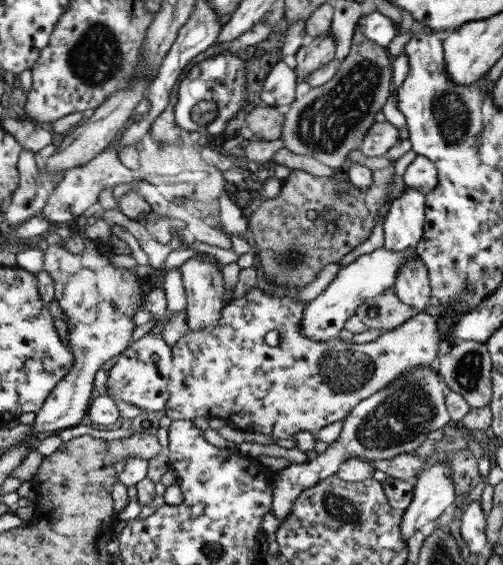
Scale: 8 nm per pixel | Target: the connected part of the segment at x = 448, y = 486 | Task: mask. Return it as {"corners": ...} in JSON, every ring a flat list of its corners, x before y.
{"corners":[[436,464,418,474,412,502,403,514,404,540,412,538,426,524,432,525,453,506,455,492,450,464]]}

